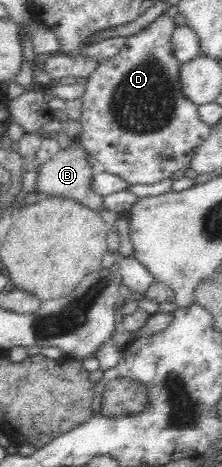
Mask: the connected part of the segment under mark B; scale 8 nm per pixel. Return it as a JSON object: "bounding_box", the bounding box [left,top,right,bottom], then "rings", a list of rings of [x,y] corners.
{"bounding_box":[35,141,102,211],"rings":[[[75,141],[67,149],[61,149],[51,160],[45,160],[36,169],[37,172],[35,192],[36,196],[57,196],[65,199],[73,199],[88,206],[94,211],[102,207],[102,196],[99,196],[93,189],[89,189],[91,176],[94,172],[87,165],[88,152],[83,148],[80,141]]]}

